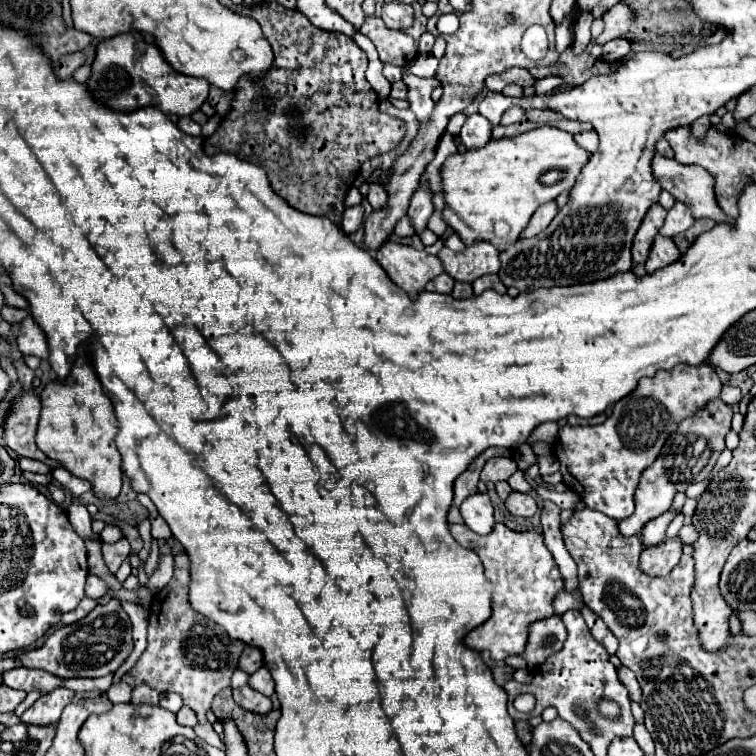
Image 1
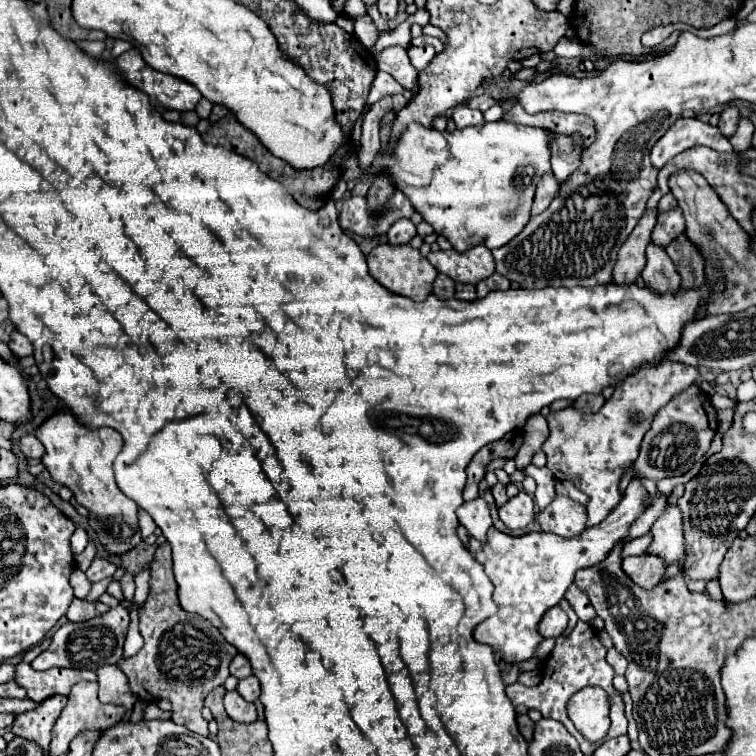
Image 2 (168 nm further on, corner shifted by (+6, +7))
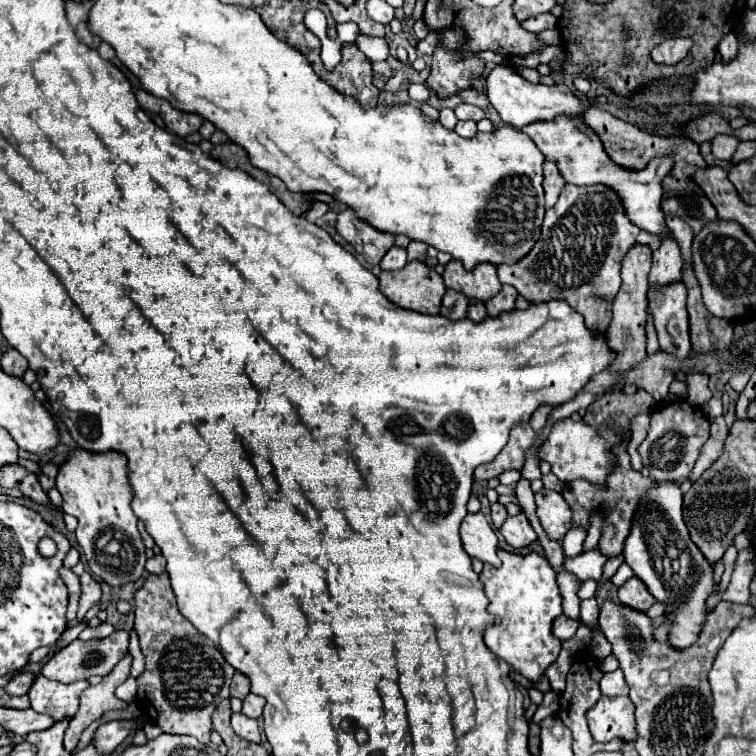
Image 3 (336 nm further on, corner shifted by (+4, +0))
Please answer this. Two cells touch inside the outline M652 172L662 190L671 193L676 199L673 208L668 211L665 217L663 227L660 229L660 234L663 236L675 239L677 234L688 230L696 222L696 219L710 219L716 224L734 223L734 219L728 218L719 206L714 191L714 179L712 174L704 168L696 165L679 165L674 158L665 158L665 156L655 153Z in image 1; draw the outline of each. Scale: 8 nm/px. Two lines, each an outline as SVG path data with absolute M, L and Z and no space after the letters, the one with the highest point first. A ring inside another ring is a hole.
M655 153L652 172L662 190L671 193L676 201L683 202L683 205L688 206L694 219L710 219L716 224L734 223L734 219L728 218L719 206L714 191L714 179L712 174L704 168L696 165L679 165L674 158L665 158L665 156Z
M676 201L665 217L665 223L660 229L660 234L675 239L677 234L688 230L694 222L696 219L693 218L691 209L683 205L683 202Z

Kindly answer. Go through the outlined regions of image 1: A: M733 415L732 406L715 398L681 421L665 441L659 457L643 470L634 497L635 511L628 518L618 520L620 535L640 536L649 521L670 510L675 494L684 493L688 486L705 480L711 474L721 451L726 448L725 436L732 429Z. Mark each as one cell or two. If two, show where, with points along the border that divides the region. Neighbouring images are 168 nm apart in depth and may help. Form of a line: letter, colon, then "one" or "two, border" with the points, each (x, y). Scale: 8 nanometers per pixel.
A: one

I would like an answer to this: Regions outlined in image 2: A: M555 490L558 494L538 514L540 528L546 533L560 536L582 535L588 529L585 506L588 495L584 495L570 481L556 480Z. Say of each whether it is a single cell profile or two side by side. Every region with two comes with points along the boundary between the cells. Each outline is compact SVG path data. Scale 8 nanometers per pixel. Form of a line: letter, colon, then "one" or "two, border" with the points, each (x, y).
A: two, border (557, 494), (568, 496), (580, 501), (584, 505)

